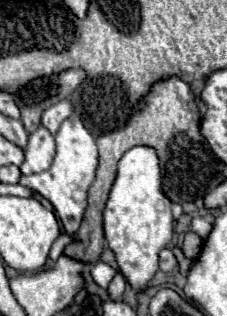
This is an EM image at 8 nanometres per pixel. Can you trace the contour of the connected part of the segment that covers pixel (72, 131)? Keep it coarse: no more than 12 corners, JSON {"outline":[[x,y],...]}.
{"outline":[[72,114],[56,132],[56,156],[20,184],[50,200],[74,234],[96,176],[98,150]]}

